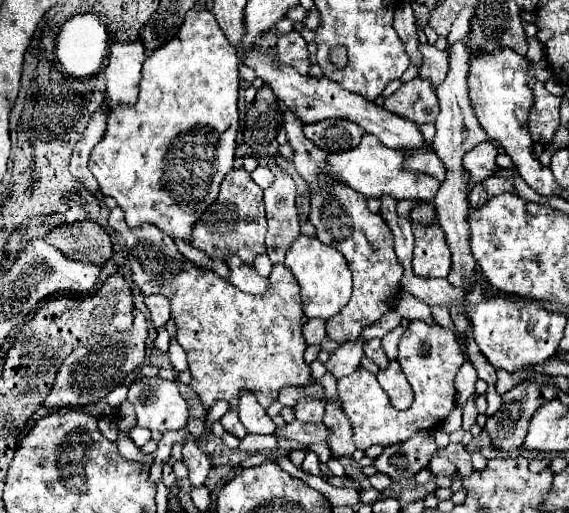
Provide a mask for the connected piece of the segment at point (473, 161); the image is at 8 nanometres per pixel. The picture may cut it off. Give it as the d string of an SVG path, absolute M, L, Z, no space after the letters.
M483 141L479 145L475 145L463 159L465 169L469 169L471 173L471 183L479 183L485 177L491 177L495 173L495 157L499 155L497 145L493 141Z

